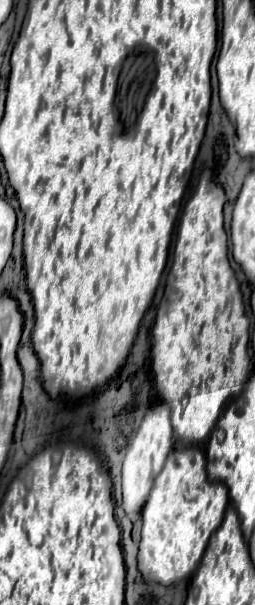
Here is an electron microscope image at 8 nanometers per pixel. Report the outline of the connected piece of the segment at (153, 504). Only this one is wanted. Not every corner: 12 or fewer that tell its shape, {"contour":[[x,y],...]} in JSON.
{"contour":[[175,448],[143,508],[139,572],[197,572],[229,506],[201,448]]}

